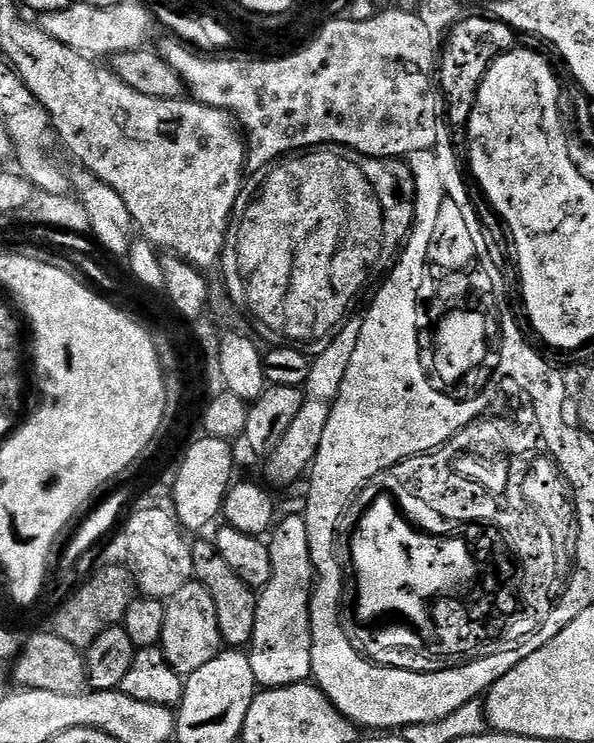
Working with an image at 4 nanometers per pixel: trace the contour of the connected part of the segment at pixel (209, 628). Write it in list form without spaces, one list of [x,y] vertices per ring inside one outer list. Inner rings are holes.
[[[199,582],[182,586],[178,594],[174,594],[166,602],[166,626],[162,628],[159,642],[166,658],[183,677],[194,674],[201,666],[206,666],[210,658],[214,658],[222,650],[220,631],[218,630],[218,614],[214,614],[214,598],[210,598],[210,590]]]

